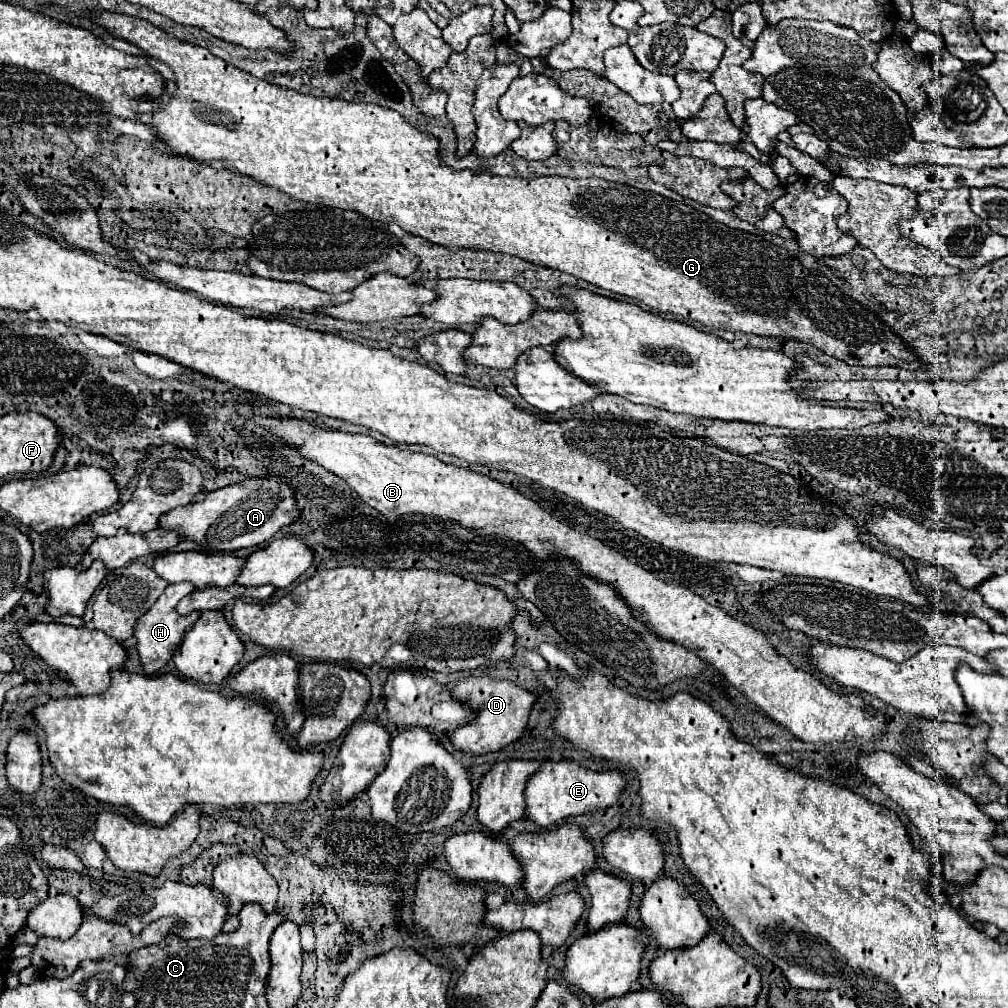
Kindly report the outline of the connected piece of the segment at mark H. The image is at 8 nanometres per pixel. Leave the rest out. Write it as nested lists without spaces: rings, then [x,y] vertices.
[[[182,582],[182,584],[174,584],[174,586],[168,586],[162,596],[154,602],[154,606],[142,616],[138,618],[136,622],[136,628],[134,628],[134,638],[138,640],[136,644],[136,650],[138,650],[138,656],[140,656],[140,662],[142,662],[142,668],[144,668],[144,674],[152,676],[156,672],[160,672],[162,666],[166,666],[166,662],[174,656],[174,650],[178,650],[178,646],[182,644],[184,640],[184,634],[194,626],[198,614],[188,614],[188,616],[180,616],[176,612],[176,604],[194,590],[194,586],[190,586],[190,582]]]

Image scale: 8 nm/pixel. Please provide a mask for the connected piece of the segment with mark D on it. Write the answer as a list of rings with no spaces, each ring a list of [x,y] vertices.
[[[488,676],[460,678],[452,688],[452,698],[470,706],[470,710],[476,714],[476,720],[454,730],[450,734],[450,742],[456,750],[474,756],[502,750],[506,744],[518,740],[526,728],[530,706],[536,702],[536,696],[526,688],[510,680],[492,680]]]

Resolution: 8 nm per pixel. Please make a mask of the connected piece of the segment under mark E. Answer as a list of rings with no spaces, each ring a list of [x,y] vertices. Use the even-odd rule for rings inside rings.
[[[546,760],[540,768],[528,778],[524,796],[526,796],[526,818],[538,826],[554,826],[564,822],[566,818],[574,818],[578,814],[598,812],[616,804],[618,794],[624,790],[626,780],[618,770],[608,772],[592,772],[574,762],[552,762]]]

